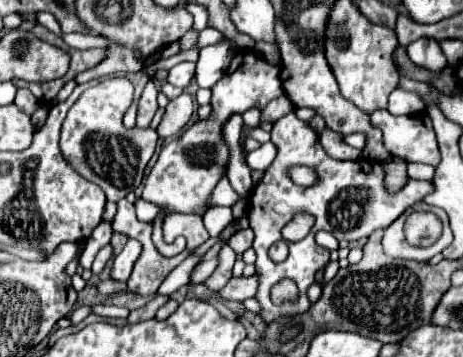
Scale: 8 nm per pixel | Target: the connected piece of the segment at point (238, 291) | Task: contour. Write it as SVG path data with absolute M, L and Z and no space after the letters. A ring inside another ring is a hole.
M253 274L249 278L245 278L245 276L243 278L231 278L227 282L227 286L219 294L223 298L227 298L227 300L239 300L239 302L243 302L247 298L255 298L257 290L259 290L259 276Z

